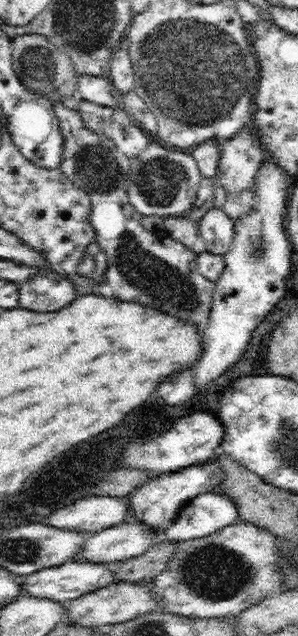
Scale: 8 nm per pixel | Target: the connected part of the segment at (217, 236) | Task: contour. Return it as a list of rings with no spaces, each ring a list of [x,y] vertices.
[[[212,207],[200,220],[200,234],[208,252],[224,255],[232,249],[234,220],[223,208]]]

